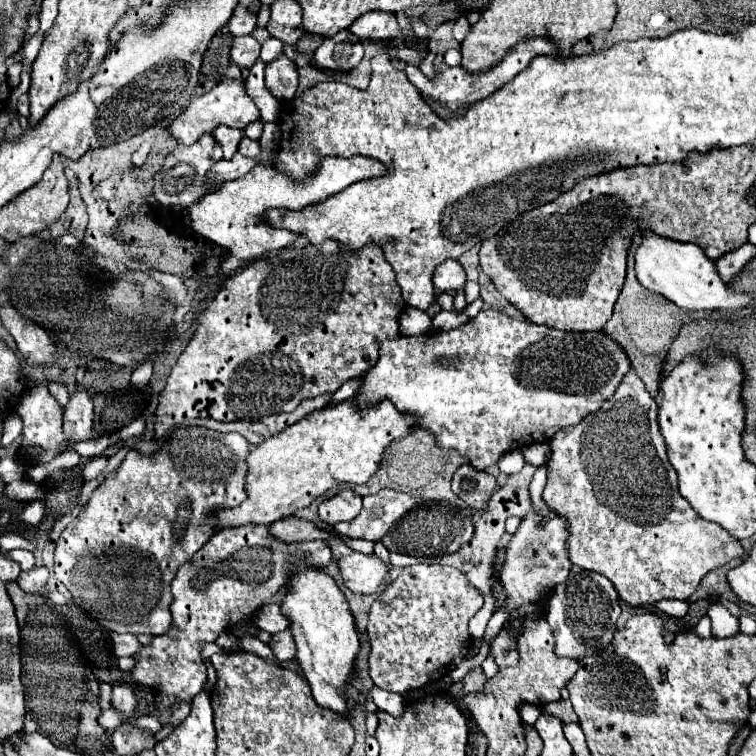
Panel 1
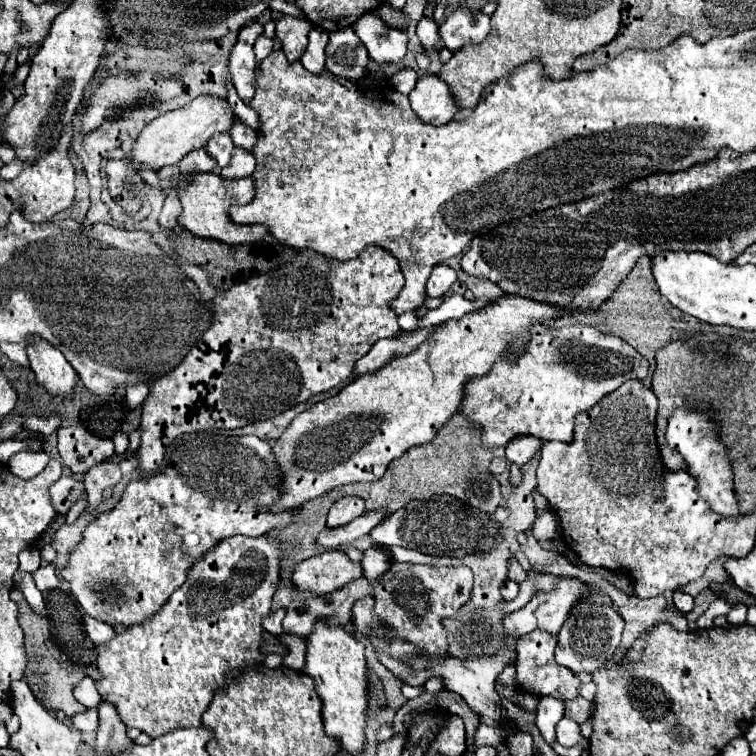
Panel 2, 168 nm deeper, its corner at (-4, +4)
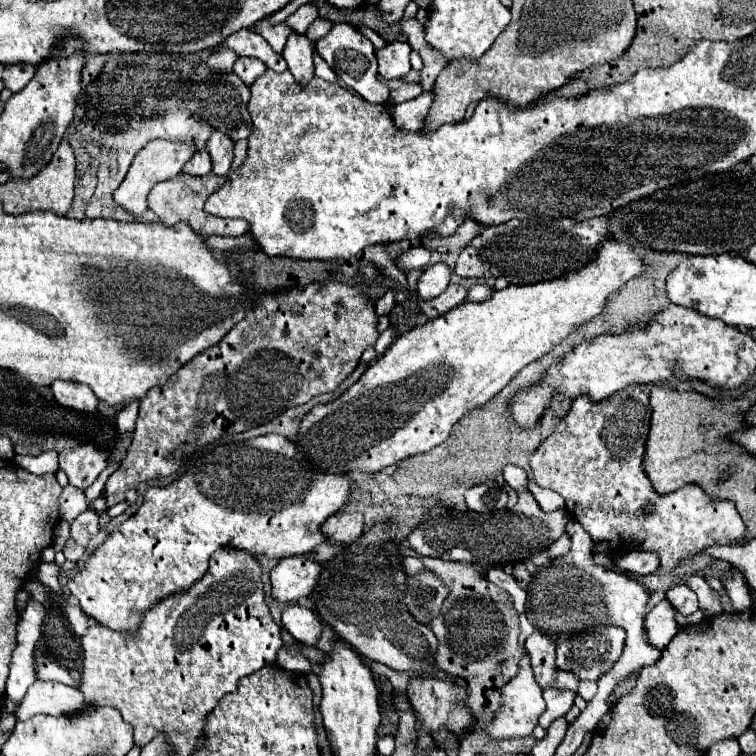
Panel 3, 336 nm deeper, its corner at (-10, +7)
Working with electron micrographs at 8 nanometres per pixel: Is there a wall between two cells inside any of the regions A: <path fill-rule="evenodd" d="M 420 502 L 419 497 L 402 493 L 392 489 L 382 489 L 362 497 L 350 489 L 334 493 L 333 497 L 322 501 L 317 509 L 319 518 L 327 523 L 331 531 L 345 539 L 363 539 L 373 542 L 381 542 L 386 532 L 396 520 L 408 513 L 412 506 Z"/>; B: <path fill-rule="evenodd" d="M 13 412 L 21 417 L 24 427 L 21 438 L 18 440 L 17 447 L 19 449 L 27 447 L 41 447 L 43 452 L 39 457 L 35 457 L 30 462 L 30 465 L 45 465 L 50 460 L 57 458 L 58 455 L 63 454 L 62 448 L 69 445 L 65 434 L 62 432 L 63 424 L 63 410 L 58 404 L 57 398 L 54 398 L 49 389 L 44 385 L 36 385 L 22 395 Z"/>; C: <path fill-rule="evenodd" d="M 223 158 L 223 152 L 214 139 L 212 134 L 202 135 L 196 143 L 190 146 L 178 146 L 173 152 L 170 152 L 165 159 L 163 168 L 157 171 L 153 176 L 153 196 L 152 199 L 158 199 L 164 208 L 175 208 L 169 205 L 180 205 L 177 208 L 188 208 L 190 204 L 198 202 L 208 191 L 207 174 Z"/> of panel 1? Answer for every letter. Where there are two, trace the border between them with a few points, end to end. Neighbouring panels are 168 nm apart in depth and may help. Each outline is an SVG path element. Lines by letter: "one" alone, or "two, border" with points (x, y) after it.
A: two, border (363, 497), (361, 508), (353, 518), (347, 521), (340, 521), (330, 527)
B: one
C: one

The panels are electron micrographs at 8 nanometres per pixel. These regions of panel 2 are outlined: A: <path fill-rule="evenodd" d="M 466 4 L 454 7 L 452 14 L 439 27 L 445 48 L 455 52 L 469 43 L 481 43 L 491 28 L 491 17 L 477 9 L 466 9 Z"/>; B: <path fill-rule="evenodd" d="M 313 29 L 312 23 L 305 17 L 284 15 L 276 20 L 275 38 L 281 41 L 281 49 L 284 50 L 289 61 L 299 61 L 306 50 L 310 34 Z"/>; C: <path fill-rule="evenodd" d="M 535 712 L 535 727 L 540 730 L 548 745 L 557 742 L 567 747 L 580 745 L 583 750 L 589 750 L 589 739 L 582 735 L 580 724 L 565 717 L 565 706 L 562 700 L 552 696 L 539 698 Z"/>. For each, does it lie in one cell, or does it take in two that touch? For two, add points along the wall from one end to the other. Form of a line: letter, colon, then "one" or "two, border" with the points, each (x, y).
A: one
B: one
C: two, border (564, 715), (555, 726), (557, 741)

